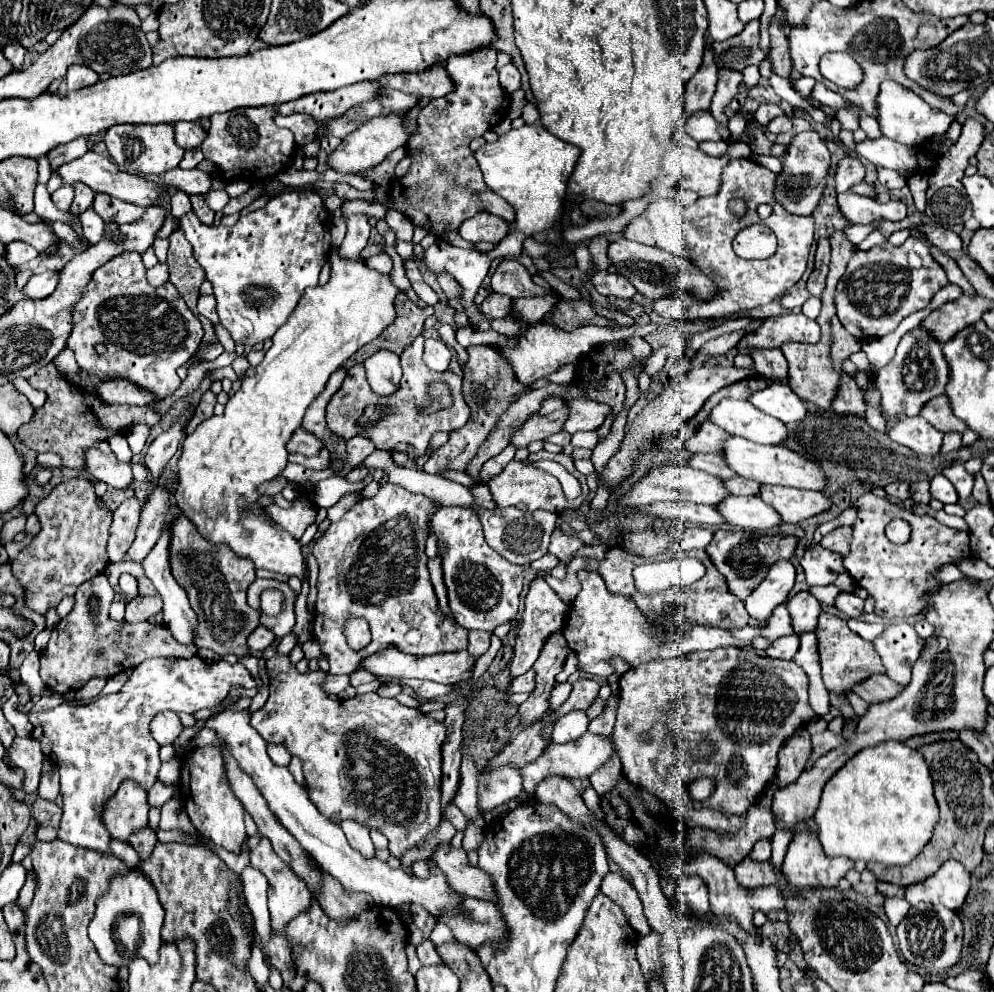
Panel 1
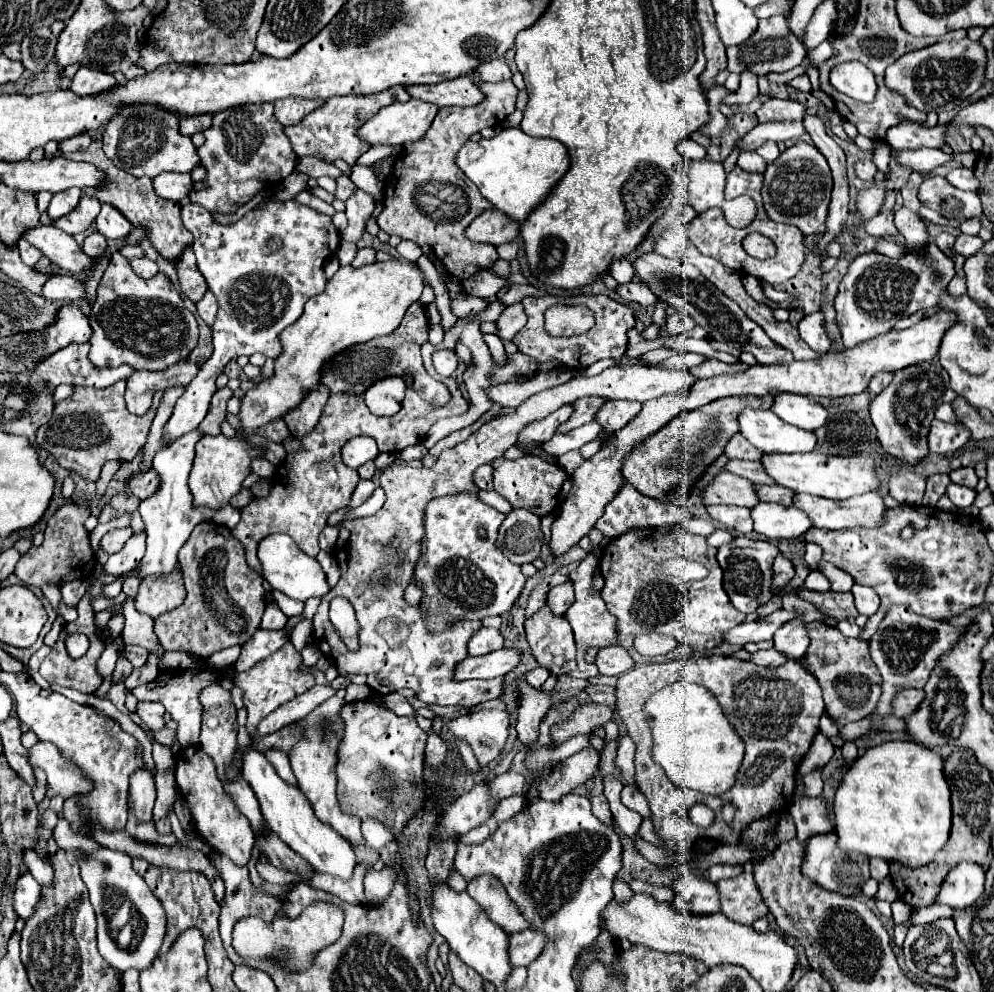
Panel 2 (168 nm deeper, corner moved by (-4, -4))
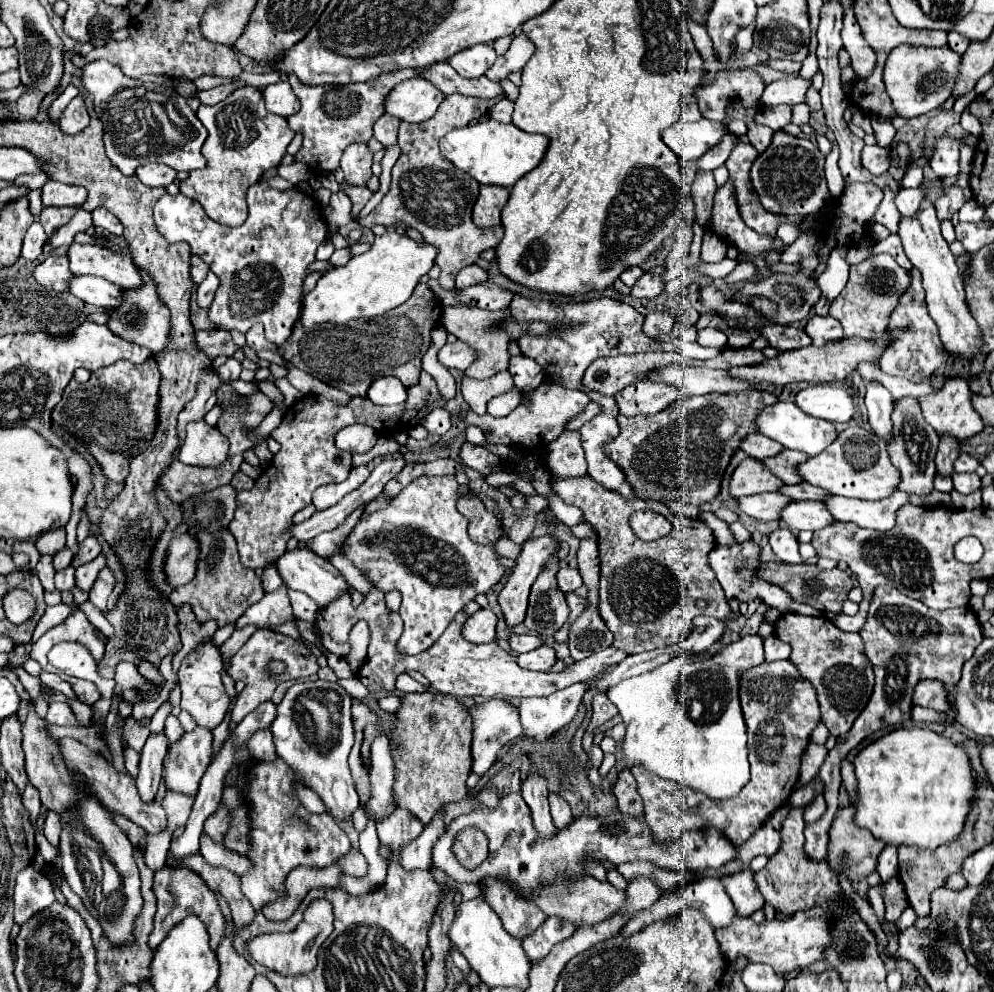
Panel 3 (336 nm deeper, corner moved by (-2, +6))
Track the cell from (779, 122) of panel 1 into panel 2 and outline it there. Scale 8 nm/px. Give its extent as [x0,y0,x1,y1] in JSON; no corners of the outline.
[735,121,805,151]

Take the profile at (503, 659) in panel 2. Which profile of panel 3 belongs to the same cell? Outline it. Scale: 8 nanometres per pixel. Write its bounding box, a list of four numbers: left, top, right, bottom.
[509,635,543,655]

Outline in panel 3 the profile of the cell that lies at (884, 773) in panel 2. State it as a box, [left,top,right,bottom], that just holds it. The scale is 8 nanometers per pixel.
[853,727,975,849]

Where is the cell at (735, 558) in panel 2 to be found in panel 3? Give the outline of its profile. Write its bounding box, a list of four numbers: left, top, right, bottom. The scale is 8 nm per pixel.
[709,541,819,619]

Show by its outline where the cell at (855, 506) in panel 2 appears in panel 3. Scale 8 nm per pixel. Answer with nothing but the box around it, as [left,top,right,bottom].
[825,491,909,531]

